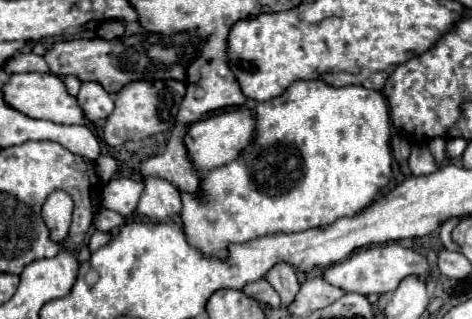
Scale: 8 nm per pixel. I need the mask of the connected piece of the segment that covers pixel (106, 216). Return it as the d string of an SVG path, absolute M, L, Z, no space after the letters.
M99 209L99 211L95 213L95 219L93 219L95 227L97 227L97 229L103 229L103 231L115 231L115 229L119 229L125 221L127 221L127 219L125 219L123 215L119 215L117 211L109 211L109 209Z

